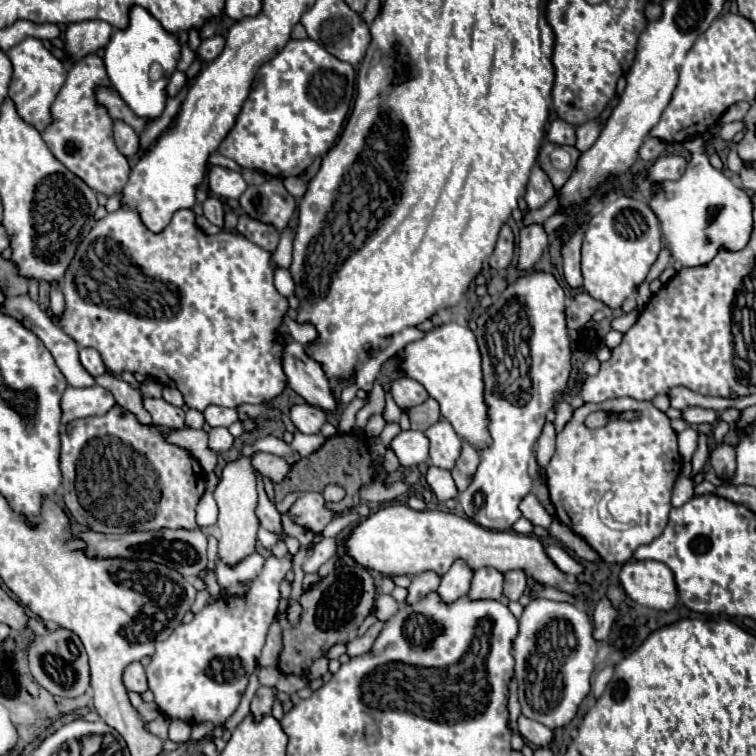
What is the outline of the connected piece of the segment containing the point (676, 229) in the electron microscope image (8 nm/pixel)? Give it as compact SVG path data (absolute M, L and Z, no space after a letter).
M698 136L686 140L684 148L690 152L684 176L676 182L664 182L664 190L648 202L662 222L664 238L670 246L676 270L710 262L720 246L730 250L744 248L746 240L750 240L752 228L750 196L710 164L706 158L708 146L704 138Z

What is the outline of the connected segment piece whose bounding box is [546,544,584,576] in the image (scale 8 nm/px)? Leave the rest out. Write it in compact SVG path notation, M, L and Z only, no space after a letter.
M548 546L546 548L546 552L548 552L548 556L554 560L554 564L562 570L562 572L566 572L566 574L570 574L570 576L578 576L578 574L582 574L582 566L562 548L562 546Z

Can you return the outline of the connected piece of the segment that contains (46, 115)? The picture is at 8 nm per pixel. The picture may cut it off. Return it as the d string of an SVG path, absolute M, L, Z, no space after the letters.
M24 38L20 44L8 50L8 58L14 66L8 98L14 102L16 112L26 124L34 126L38 132L44 132L52 122L50 106L66 82L66 66L52 56L52 52L48 52L38 38Z

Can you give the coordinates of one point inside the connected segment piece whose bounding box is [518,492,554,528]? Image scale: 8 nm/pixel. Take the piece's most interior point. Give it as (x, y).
(531, 509)

